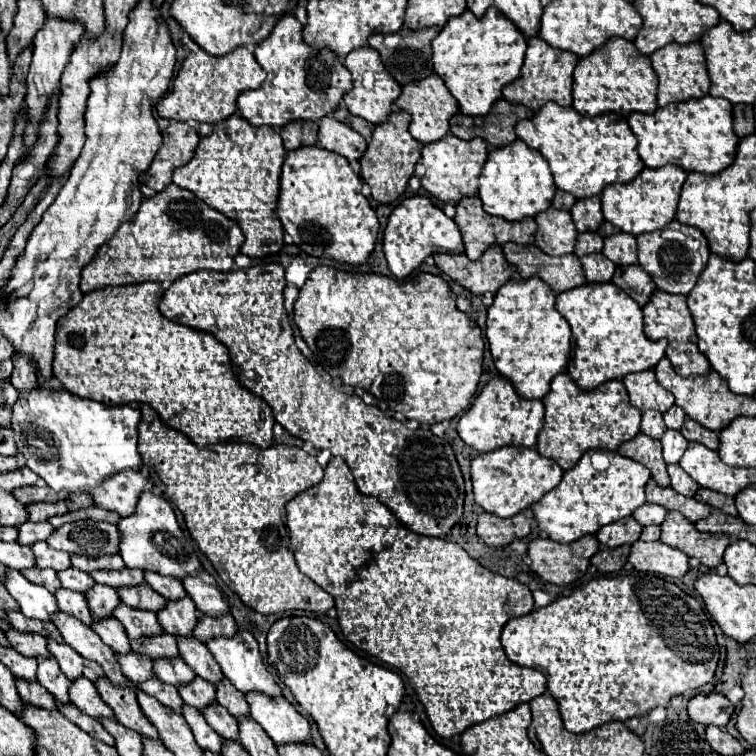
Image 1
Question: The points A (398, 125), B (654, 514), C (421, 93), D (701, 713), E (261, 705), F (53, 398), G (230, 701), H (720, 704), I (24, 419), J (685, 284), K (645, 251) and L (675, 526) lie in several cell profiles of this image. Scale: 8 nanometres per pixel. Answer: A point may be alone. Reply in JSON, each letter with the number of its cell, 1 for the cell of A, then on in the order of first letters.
{"A":1,"B":2,"C":3,"D":4,"E":5,"F":6,"G":7,"H":4,"I":6,"J":8,"K":8,"L":9}

